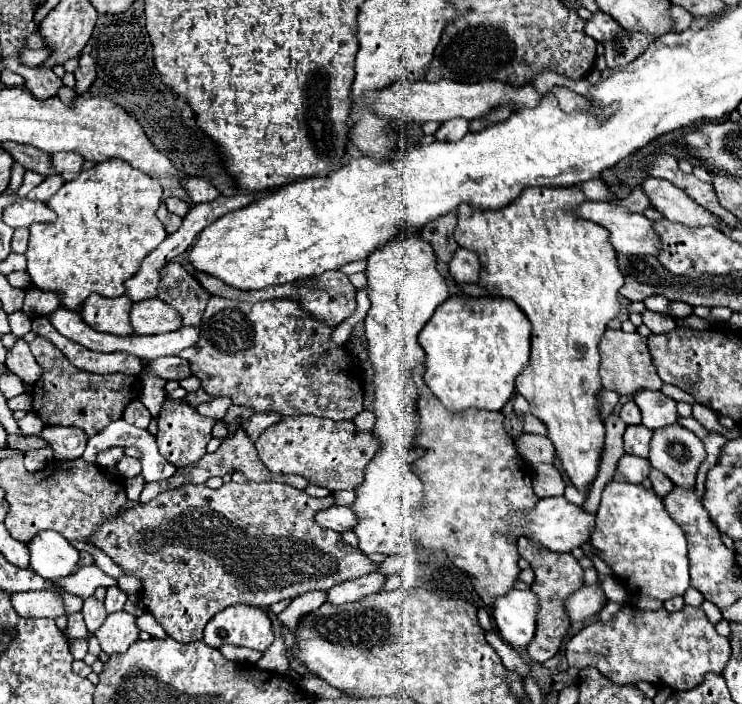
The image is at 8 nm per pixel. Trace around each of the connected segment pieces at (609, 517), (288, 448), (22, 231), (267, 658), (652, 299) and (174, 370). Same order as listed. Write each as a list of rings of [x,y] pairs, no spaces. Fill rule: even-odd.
[[[609,482],[603,488],[597,510],[597,528],[591,534],[591,544],[613,574],[639,594],[661,602],[685,594],[689,588],[687,540],[677,522],[667,514],[661,498],[641,484]]]
[[[317,416],[283,418],[269,426],[255,442],[261,462],[277,474],[299,474],[329,492],[355,490],[361,484],[369,458],[377,452],[373,432],[357,432],[353,422],[333,422]]]
[[[17,228],[17,230],[15,230],[15,236],[13,236],[13,242],[11,242],[13,252],[25,254],[27,242],[29,242],[29,230],[27,230],[27,228]]]
[[[264,607],[263,609],[267,610],[272,621],[275,632],[275,642],[265,650],[265,654],[263,654],[263,658],[257,662],[257,666],[259,666],[259,668],[265,668],[265,670],[273,670],[273,672],[283,674],[283,672],[289,670],[289,654],[281,633],[282,623],[277,619],[270,607]]]
[[[649,296],[649,298],[645,298],[645,300],[643,300],[643,304],[647,306],[647,310],[661,312],[661,314],[667,314],[669,300],[667,300],[667,298],[661,298],[661,296]]]
[[[167,356],[167,358],[157,358],[151,364],[151,370],[157,372],[157,376],[161,376],[163,380],[181,380],[191,376],[189,364],[179,358],[179,356]]]

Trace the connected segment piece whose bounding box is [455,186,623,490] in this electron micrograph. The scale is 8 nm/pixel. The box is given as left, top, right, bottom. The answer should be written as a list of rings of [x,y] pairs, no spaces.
[[[579,186],[529,188],[501,210],[473,210],[471,206],[459,206],[459,222],[455,228],[455,242],[479,256],[479,286],[487,288],[493,296],[511,298],[533,324],[531,358],[517,376],[515,388],[529,402],[531,414],[547,426],[547,438],[555,444],[557,456],[577,490],[587,490],[599,470],[605,428],[597,410],[597,392],[603,390],[599,380],[601,356],[597,344],[607,330],[607,322],[617,318],[619,288],[623,286],[617,252],[609,242],[609,230],[573,214],[585,200],[587,198]]]

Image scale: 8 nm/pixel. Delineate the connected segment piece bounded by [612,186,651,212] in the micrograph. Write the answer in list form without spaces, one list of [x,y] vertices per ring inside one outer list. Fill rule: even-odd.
[[[637,186],[637,188],[623,200],[615,200],[613,197],[612,200],[618,205],[627,206],[631,212],[643,212],[643,210],[651,208],[651,202],[649,202],[649,198],[645,196],[645,192],[641,190],[641,186]]]

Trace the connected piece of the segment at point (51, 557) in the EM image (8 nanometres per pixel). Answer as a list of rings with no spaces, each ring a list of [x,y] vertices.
[[[43,530],[27,546],[31,552],[29,568],[47,580],[69,576],[77,568],[79,552],[53,530]]]

